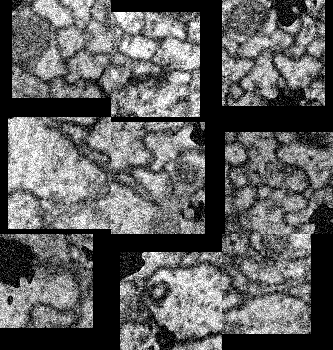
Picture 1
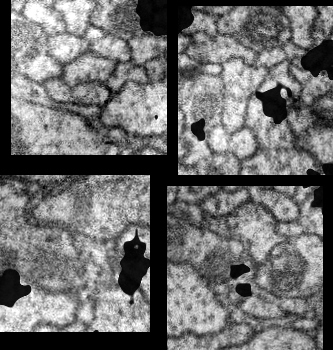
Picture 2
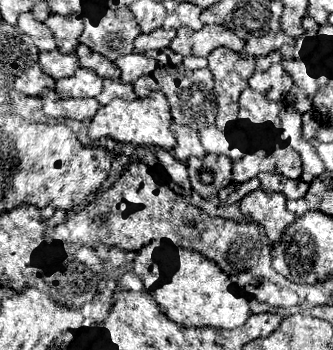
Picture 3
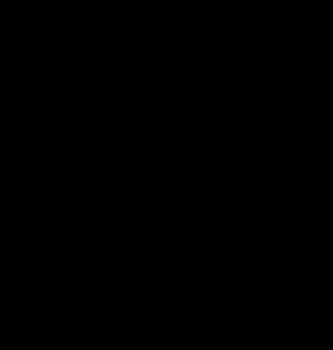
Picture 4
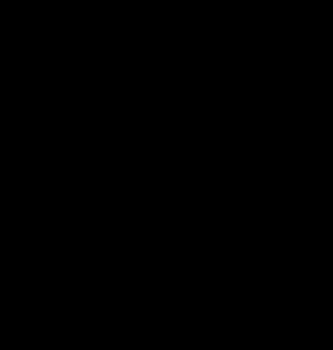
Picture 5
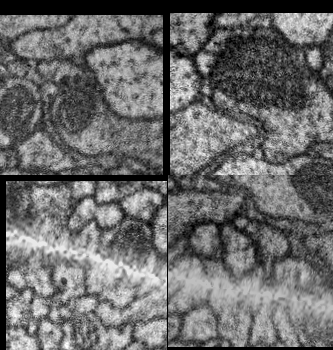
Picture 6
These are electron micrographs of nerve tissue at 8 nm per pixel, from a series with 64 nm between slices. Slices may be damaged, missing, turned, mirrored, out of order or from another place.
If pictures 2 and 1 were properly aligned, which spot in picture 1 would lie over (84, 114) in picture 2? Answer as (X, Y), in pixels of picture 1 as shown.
(74, 133)

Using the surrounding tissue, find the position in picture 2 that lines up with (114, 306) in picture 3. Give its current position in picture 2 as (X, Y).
(107, 302)

